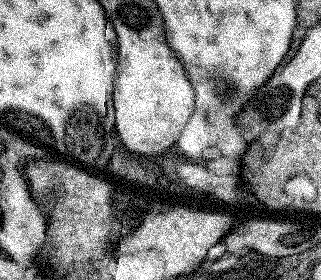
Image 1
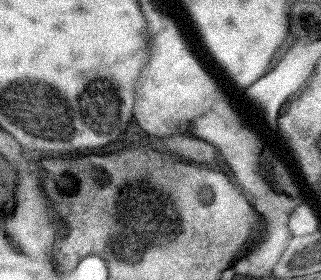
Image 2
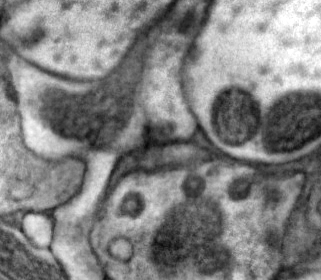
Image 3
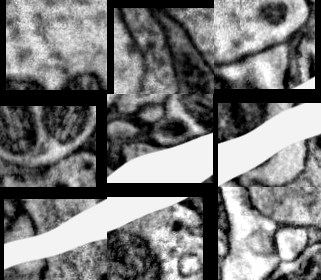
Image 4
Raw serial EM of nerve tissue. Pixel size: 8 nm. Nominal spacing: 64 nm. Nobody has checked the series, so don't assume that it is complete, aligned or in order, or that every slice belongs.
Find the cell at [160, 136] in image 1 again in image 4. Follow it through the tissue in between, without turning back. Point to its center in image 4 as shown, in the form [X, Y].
[160, 92]

